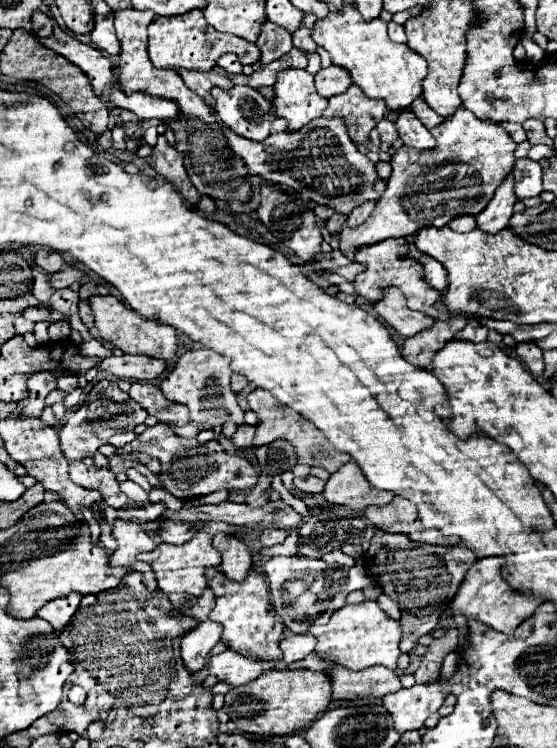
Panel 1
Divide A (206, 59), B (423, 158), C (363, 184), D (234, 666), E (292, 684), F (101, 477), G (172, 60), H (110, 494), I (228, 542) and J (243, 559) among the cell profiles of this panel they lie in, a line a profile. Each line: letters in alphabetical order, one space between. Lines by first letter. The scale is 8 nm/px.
A G
B
C
D
E
F H
I J

